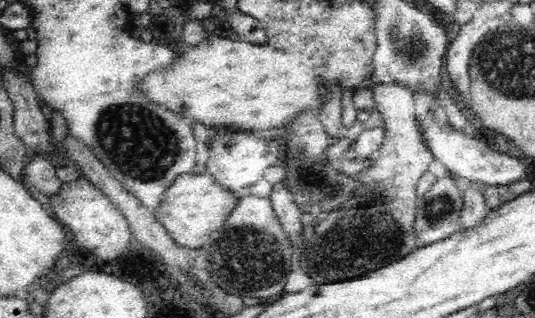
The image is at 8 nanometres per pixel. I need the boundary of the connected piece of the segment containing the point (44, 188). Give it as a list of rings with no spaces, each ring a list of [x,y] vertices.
[[[34,155],[25,162],[25,180],[44,196],[51,197],[52,194],[59,193],[59,187],[63,185],[56,175],[56,168],[52,162]]]

